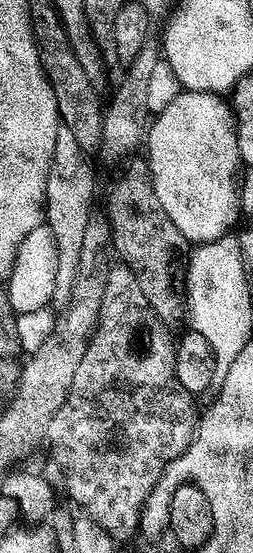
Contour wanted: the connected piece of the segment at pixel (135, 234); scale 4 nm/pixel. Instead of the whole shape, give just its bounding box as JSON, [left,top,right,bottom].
[105,160,189,327]

